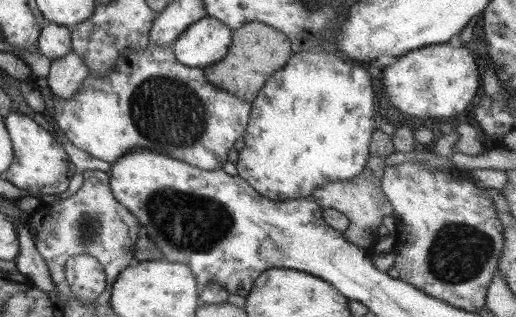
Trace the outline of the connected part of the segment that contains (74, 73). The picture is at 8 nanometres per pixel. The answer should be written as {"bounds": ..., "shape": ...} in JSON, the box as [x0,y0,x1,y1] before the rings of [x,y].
{"bounds":[46,51,88,100],"shape":[[[74,51],[50,63],[50,71],[46,76],[48,87],[52,90],[58,100],[72,98],[74,92],[80,90],[82,82],[87,79],[88,66],[84,64],[82,56]]]}

